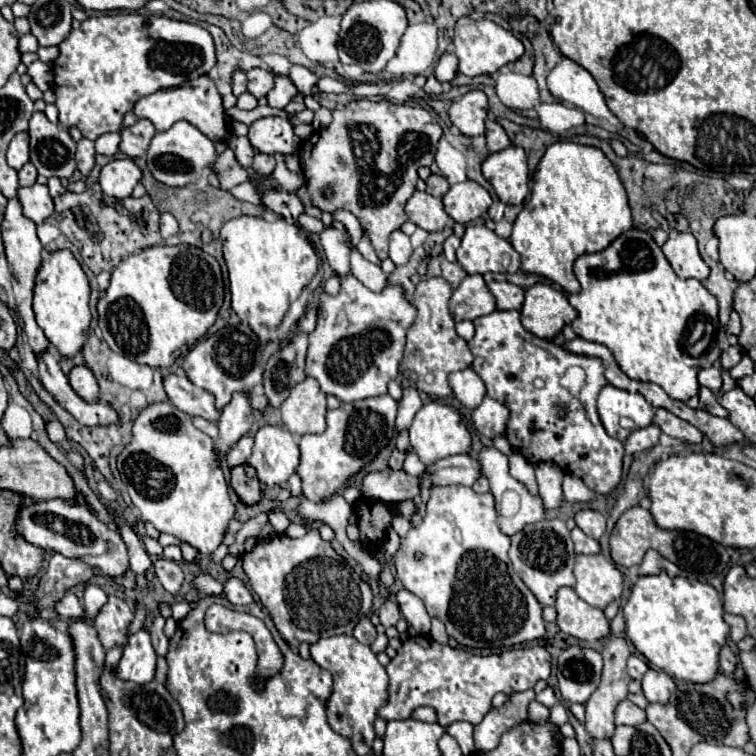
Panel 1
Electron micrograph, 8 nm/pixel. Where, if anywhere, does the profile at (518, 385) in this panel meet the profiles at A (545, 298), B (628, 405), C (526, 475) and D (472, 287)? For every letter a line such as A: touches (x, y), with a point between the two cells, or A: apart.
A: touches (530, 331)
B: touches (601, 421)
C: touches (523, 457)
D: touches (483, 315)

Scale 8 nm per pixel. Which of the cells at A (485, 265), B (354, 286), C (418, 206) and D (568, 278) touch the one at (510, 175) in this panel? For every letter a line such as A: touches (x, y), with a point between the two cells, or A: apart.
A: apart
B: apart
C: apart
D: touches (529, 191)

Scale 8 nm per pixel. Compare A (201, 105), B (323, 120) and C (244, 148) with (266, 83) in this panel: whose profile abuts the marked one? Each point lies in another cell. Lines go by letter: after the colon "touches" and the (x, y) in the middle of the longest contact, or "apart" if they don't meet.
A: apart
B: apart
C: apart

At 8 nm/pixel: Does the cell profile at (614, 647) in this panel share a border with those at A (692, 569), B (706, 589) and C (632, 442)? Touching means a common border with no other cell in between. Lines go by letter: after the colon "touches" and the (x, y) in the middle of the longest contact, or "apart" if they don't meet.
A: apart
B: touches (628, 641)
C: apart

